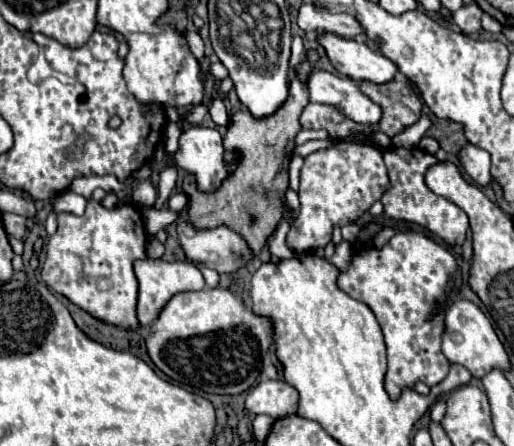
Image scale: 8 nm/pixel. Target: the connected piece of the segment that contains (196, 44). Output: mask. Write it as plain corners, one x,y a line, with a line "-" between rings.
186,31
184,35
186,35
186,39
188,39
188,45
190,45
192,53
194,53
198,59
202,59
202,57
204,57
204,41
202,41
202,37
200,37
198,33
194,33
194,31

